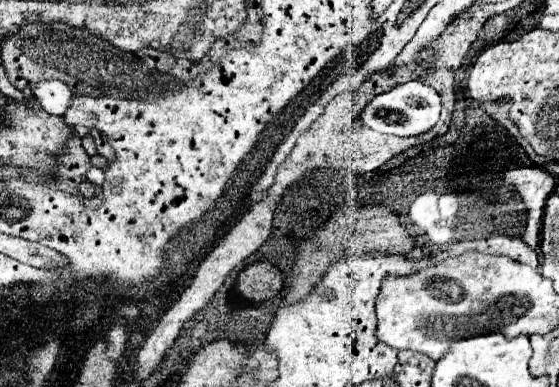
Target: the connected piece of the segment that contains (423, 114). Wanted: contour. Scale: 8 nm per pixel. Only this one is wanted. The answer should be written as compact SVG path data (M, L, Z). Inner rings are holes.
M414 80L414 82L406 82L406 84L400 84L400 86L394 86L390 92L374 96L370 100L370 104L364 108L360 118L368 128L372 128L376 132L382 132L382 134L418 136L418 134L428 132L438 122L438 116L440 116L440 96L430 86ZM392 112L402 114L402 120L400 122L392 122L392 118L388 116Z

